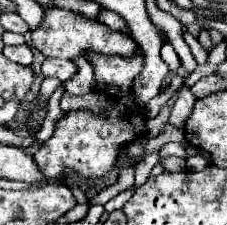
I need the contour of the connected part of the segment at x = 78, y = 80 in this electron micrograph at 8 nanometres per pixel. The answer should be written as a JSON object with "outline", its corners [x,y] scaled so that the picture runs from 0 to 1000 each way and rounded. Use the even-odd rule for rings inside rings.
{"outline":[[[330,258],[322,267],[339,293],[339,320],[313,356],[278,364],[278,391],[313,418],[383,418],[419,391],[419,347],[410,347],[410,302],[374,258]]]}

